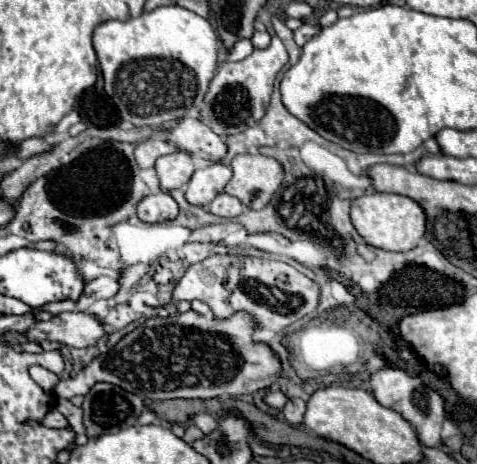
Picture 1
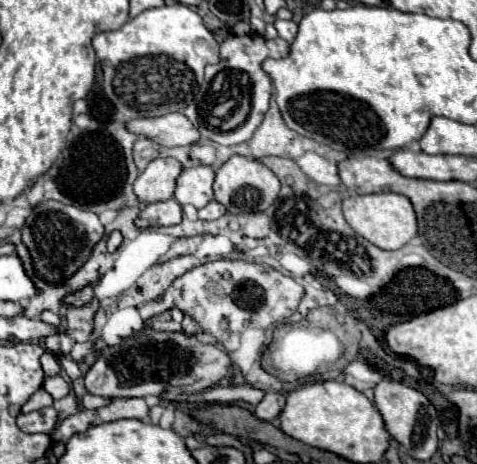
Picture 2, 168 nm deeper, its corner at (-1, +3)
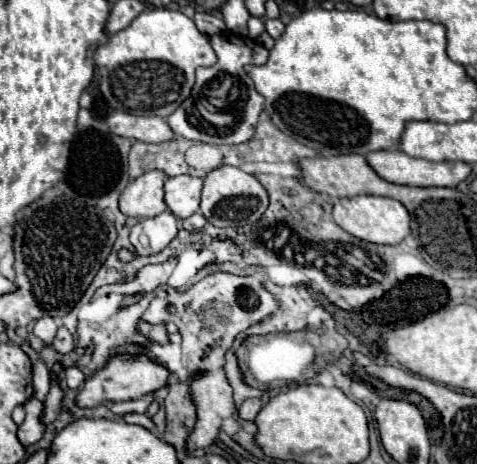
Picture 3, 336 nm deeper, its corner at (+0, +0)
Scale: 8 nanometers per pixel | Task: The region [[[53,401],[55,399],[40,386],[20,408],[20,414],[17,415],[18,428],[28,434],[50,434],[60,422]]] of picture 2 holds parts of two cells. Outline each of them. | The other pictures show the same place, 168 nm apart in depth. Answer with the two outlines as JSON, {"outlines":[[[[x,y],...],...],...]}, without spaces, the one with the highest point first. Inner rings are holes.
{"outlines":[[[[40,386],[40,389],[30,396],[30,399],[20,408],[20,414],[31,413],[31,411],[38,411],[44,407],[53,406],[53,397]]],[[[54,406],[17,415],[18,428],[28,434],[50,434],[59,422],[59,413]]]]}

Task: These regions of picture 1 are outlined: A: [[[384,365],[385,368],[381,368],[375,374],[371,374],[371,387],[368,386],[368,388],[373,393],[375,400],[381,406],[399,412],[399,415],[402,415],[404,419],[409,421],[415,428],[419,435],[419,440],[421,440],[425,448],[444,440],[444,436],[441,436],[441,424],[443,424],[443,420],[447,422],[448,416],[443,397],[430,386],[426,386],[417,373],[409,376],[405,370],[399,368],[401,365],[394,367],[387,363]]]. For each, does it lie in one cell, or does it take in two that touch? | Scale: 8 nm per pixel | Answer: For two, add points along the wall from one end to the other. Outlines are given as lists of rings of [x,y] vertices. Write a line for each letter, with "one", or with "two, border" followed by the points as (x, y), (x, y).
A: one

